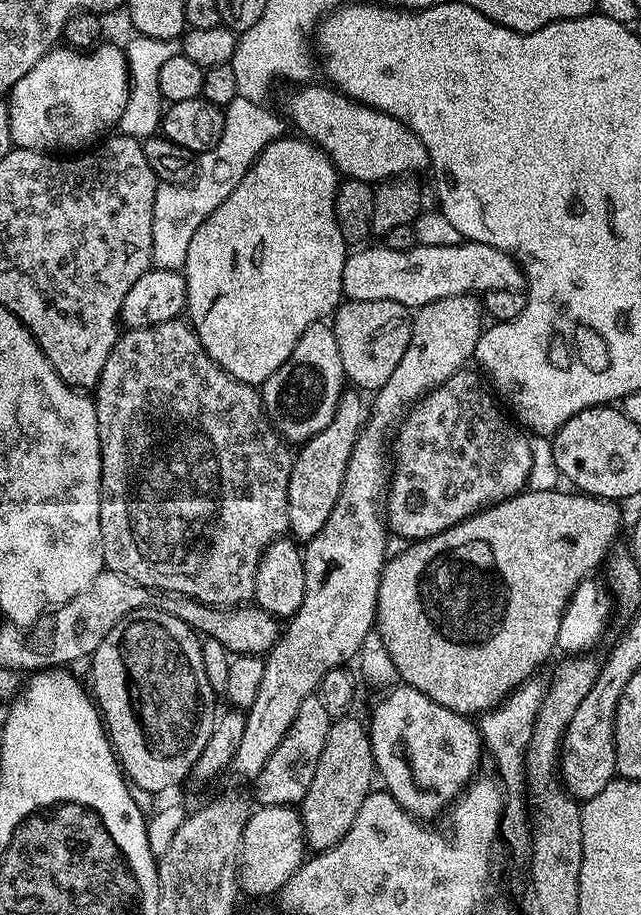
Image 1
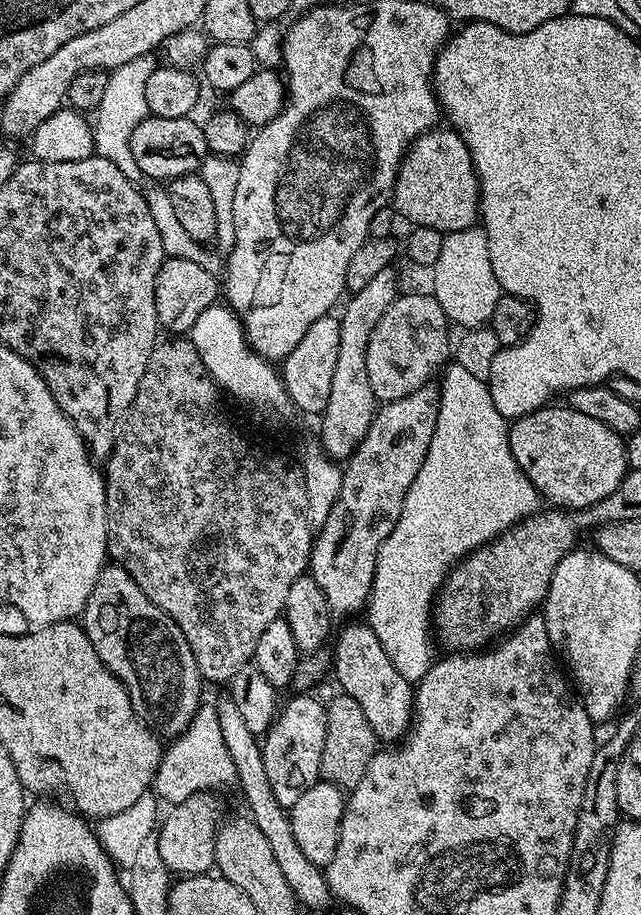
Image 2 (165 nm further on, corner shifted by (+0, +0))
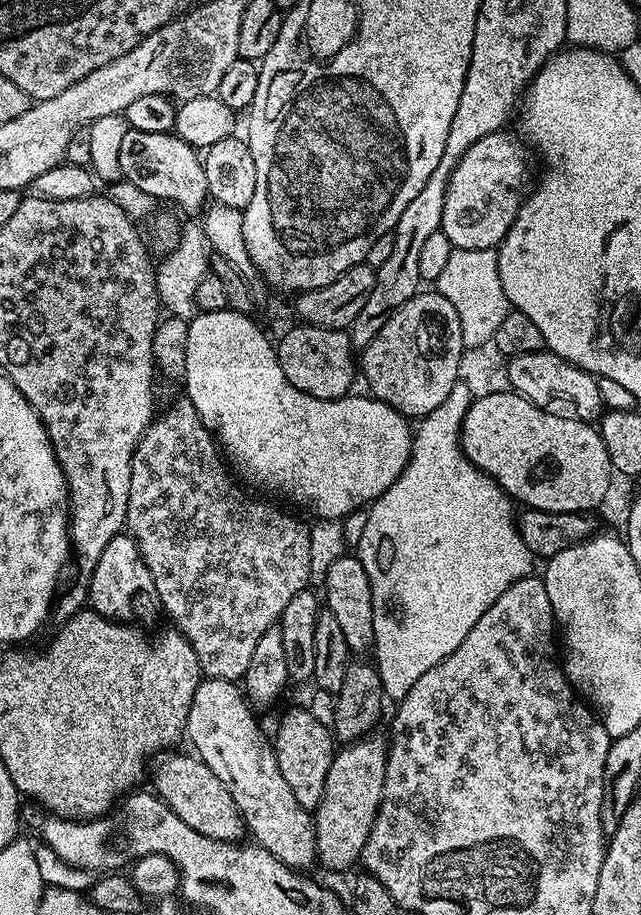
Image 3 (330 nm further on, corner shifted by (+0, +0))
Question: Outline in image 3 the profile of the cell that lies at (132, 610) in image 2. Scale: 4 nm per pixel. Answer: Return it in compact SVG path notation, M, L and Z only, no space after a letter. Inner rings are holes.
M131 534L110 538L110 542L106 542L106 550L102 550L98 562L90 569L89 576L92 577L86 580L86 600L91 611L110 620L135 622L140 626L155 622L156 612L161 611L160 599L154 590L154 578L150 578L150 570L146 570L146 562L142 562Z

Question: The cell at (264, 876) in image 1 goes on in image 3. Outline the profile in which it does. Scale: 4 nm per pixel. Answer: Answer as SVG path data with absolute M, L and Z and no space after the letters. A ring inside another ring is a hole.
M376 735L362 736L333 755L320 805L314 809L316 858L332 872L340 872L359 861L384 798L388 740Z

